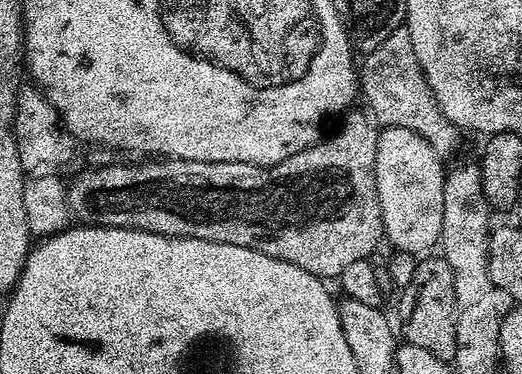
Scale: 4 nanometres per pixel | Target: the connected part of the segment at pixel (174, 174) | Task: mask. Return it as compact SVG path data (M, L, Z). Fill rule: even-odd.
M356 108L349 109L343 118L344 123L329 138L328 135L321 137L320 141L312 146L298 151L294 156L273 166L251 166L249 162L185 162L183 160L144 160L141 161L144 162L141 166L96 166L93 170L82 171L73 182L67 183L68 209L75 217L77 214L80 217L77 219L84 224L117 226L120 230L145 230L147 234L160 234L163 238L201 238L207 242L234 244L294 264L310 272L315 278L336 280L348 265L363 258L371 259L377 253L376 245L382 242L380 210L370 197L370 179L372 178L372 162L376 158L377 131L372 130L373 123L369 115L364 112L359 114Z

